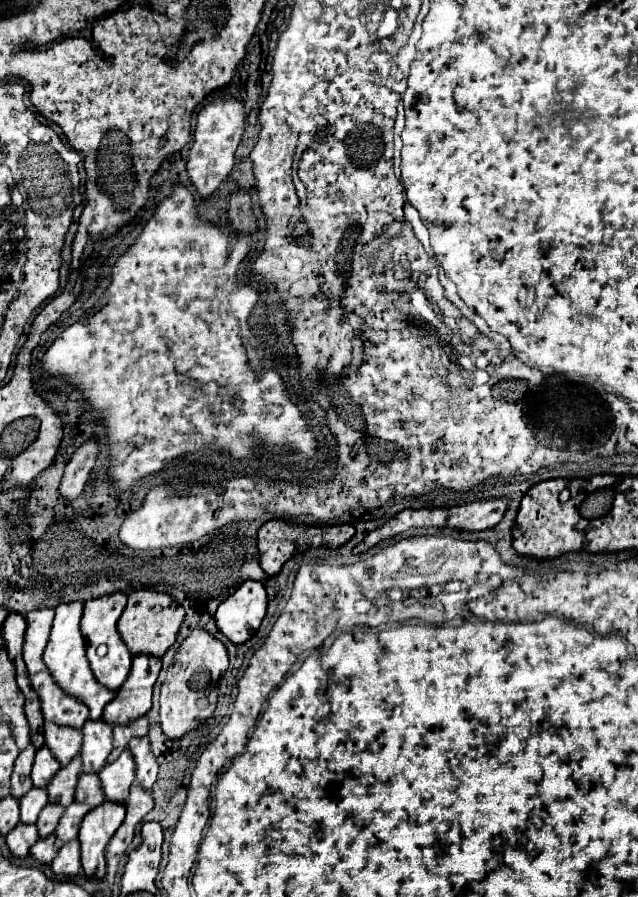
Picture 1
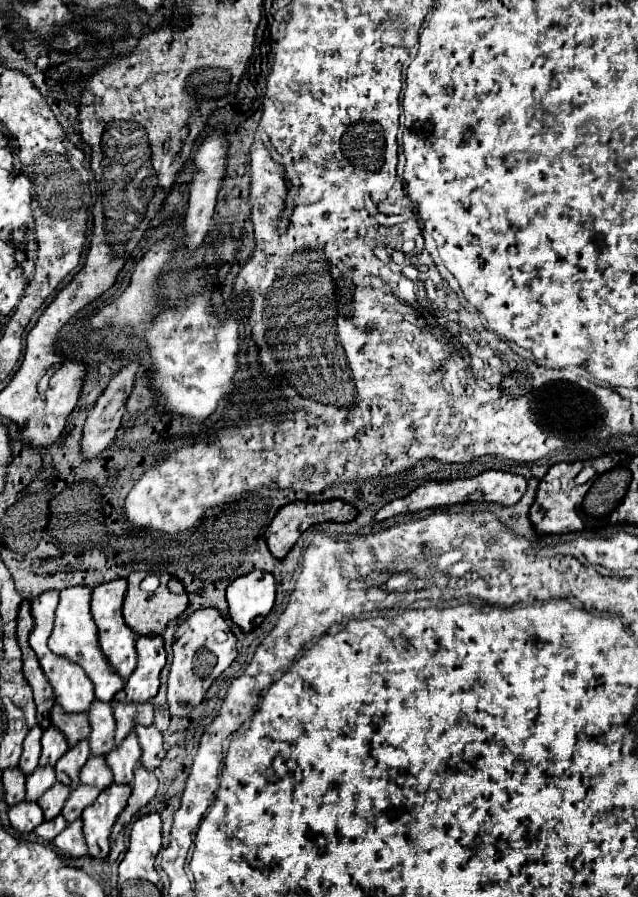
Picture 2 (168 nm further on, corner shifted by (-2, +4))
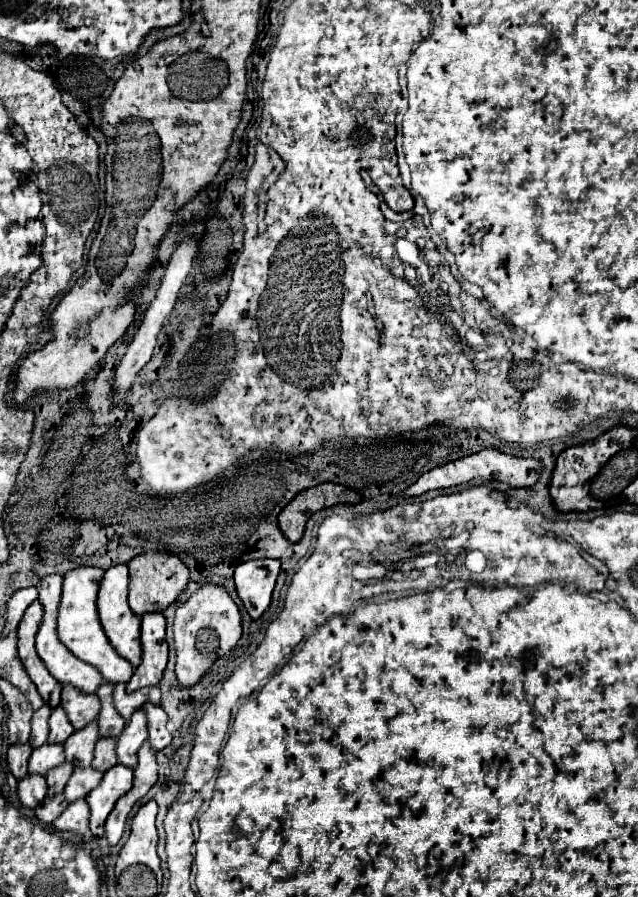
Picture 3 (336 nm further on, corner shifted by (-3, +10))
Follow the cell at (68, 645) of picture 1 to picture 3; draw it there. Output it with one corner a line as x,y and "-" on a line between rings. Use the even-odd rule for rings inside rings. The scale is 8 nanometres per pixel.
78,567
64,575
62,603
60,603
60,611
58,611
58,637
70,649
72,655
76,655
78,659
100,669
104,681
126,683
132,677
134,669
132,669
130,661
120,657
118,651
110,645
110,641
104,635
104,629
100,625
100,619
98,619
96,597
98,597
102,577
104,577
104,569
100,569
100,567

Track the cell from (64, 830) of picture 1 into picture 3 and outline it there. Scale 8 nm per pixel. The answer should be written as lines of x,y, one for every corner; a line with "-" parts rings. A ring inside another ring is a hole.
74,767
74,773
64,789
68,803
76,801
78,797
86,797
86,793
90,793
90,789
94,789
100,781
102,781
100,771
96,771
92,767

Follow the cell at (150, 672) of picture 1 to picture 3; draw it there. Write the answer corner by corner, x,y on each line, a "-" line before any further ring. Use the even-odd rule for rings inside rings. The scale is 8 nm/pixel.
162,613
142,615
142,651
142,663
126,683
128,691
158,685
158,681
162,679
162,671
168,663
166,619

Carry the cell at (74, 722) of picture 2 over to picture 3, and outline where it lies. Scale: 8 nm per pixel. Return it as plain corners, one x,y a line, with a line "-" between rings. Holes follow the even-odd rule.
66,685
62,689
62,703
60,703
68,719
72,721
74,729
82,729
90,721
94,721
100,713
100,701
96,693
82,693
74,685

